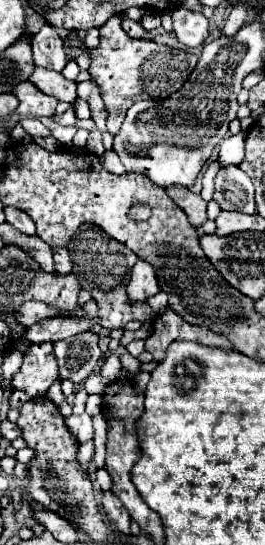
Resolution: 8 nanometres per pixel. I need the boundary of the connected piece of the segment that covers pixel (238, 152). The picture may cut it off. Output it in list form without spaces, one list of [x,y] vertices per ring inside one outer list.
[[[241,131],[239,135],[231,135],[223,141],[217,161],[221,167],[239,165],[243,161],[243,155],[245,155],[245,133]]]

